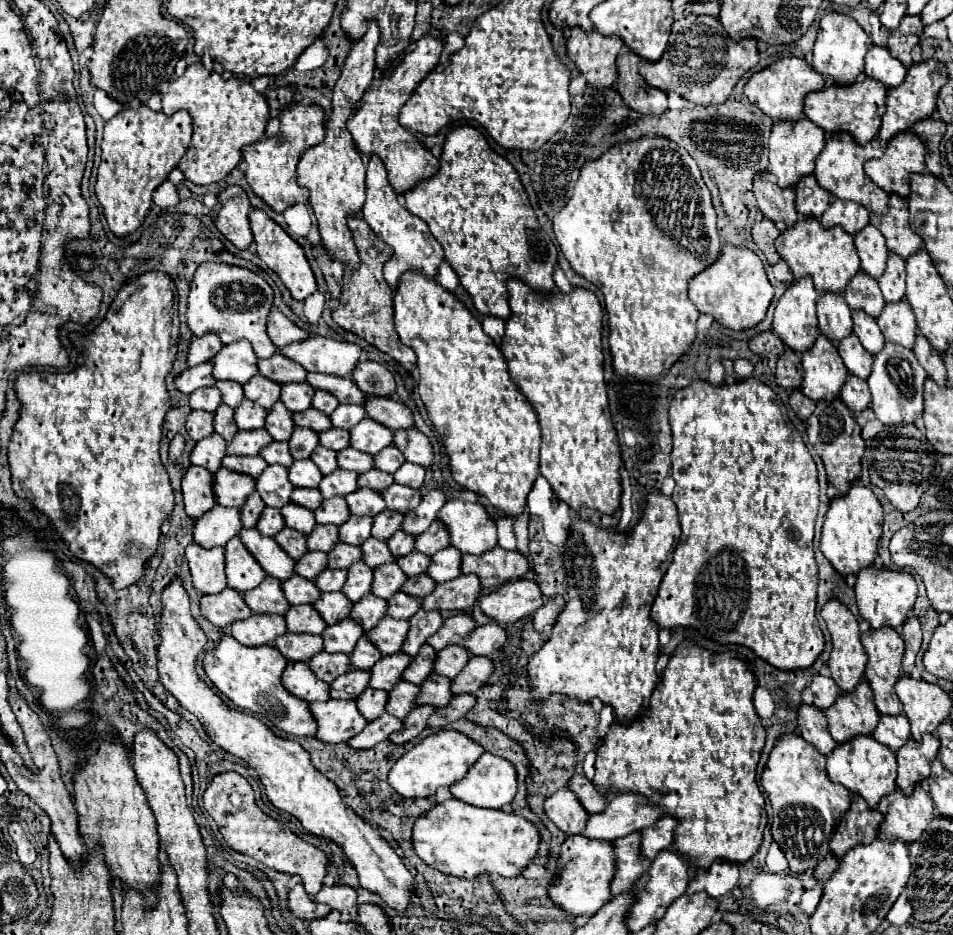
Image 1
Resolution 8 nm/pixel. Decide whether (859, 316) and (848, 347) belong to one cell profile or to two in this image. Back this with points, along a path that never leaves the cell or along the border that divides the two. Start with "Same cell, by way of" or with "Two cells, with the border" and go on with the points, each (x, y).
Two cells, with the border (853, 333), (858, 336), (862, 346), (873, 355)

